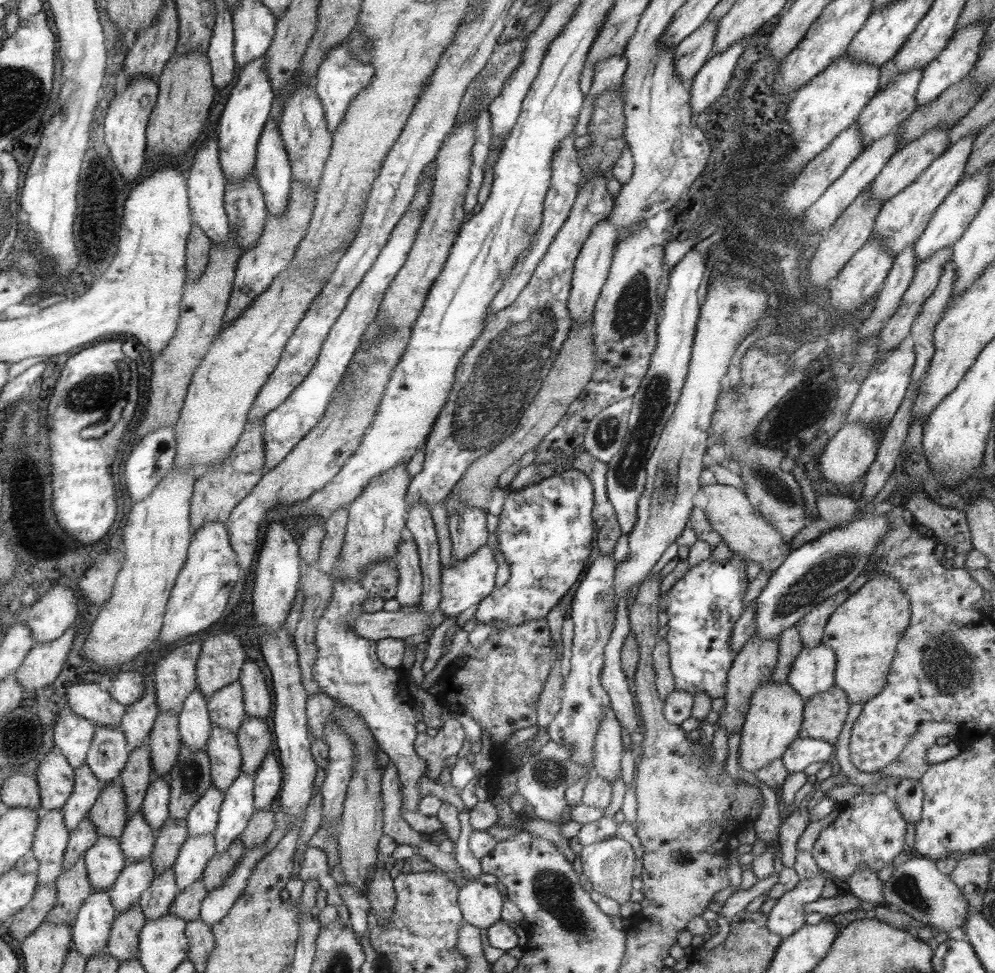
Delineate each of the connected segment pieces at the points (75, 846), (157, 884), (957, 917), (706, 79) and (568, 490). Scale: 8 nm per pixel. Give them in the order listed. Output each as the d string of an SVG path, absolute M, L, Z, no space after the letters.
M87 816L84 817L78 828L70 832L66 856L63 860L63 870L74 867L76 861L86 854L90 847L94 847L98 839L99 833L95 824Z
M171 868L155 875L149 890L144 892L137 902L146 920L158 920L164 917L170 911L178 892L174 871Z
M915 852L908 854L908 859L894 869L892 877L885 882L883 897L888 904L909 914L922 926L931 927L934 932L948 932L953 927L963 928L969 915L969 904L961 894L961 888L936 867L936 861L920 856Z
M743 39L740 44L733 44L720 54L712 54L705 66L695 74L692 79L691 105L696 116L720 98L746 45L746 39Z
M569 468L564 472L559 472L550 478L544 478L539 483L534 485L528 485L527 487L521 489L515 489L510 492L510 494L504 499L504 504L499 514L499 525L495 532L497 535L497 540L499 542L499 548L503 552L504 560L509 565L510 568L510 579L501 588L495 588L484 600L478 603L476 609L476 615L473 618L473 624L490 624L494 625L494 632L502 631L509 627L516 627L520 624L527 623L530 620L535 620L539 618L545 618L548 613L558 606L560 598L566 596L566 592L570 590L570 586L578 580L578 576L582 574L582 570L586 568L586 562L590 558L590 550L592 550L592 540L594 540L594 521L592 518L592 508L594 508L595 501L595 491L594 485L592 484L591 477L587 473L580 472L578 468Z

